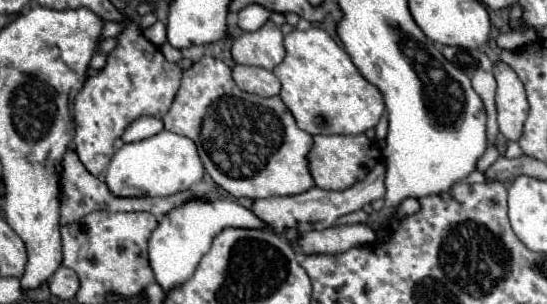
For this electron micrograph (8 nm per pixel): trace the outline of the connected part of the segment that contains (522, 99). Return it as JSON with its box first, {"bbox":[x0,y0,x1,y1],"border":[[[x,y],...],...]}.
{"bbox":[494,62,528,140],"border":[[[504,62],[494,64],[494,78],[498,82],[496,90],[496,110],[498,126],[506,140],[518,140],[522,136],[522,124],[528,116],[528,102],[520,78]]]}

